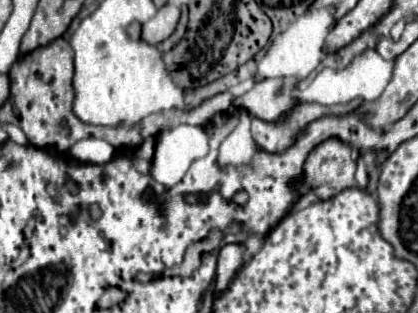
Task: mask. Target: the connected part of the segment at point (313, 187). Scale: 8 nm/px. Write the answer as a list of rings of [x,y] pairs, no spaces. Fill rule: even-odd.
[[[337,137],[321,141],[307,157],[303,165],[303,177],[293,189],[315,193],[319,201],[327,201],[347,187],[355,187],[357,159],[353,159],[351,147]]]

